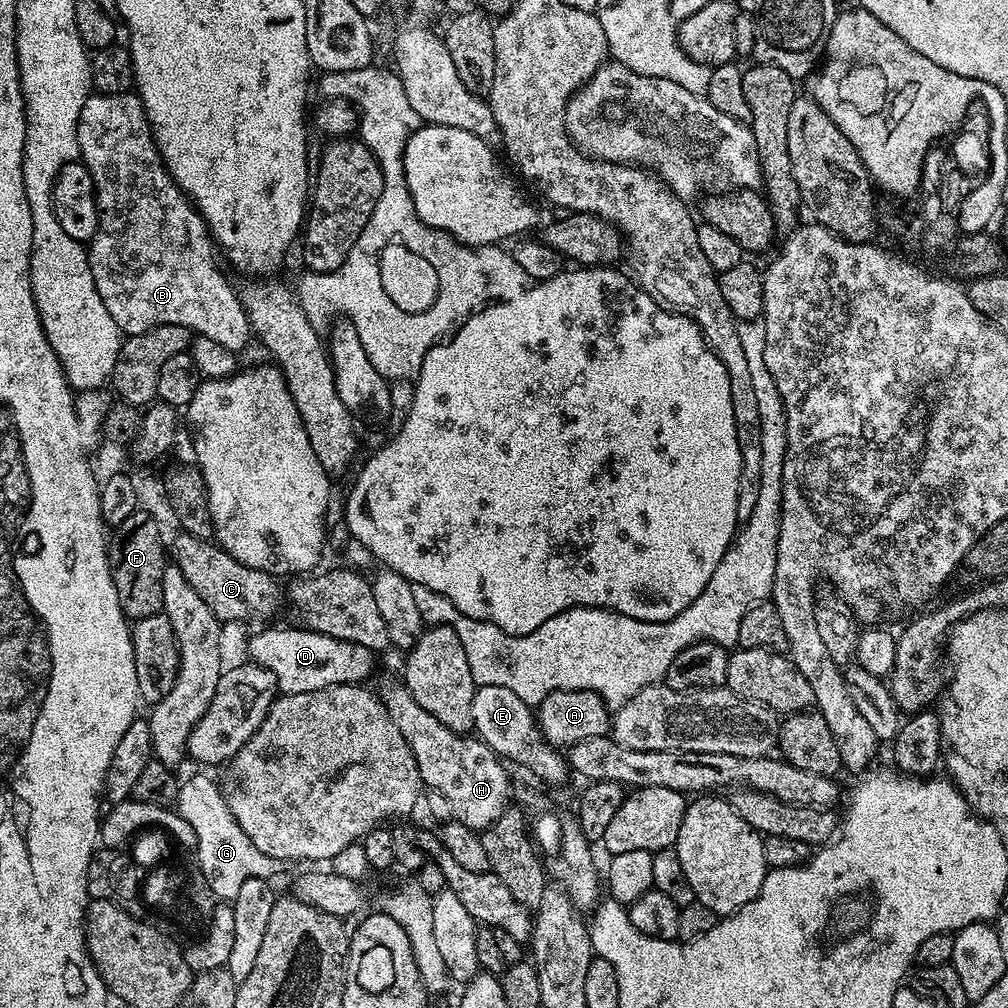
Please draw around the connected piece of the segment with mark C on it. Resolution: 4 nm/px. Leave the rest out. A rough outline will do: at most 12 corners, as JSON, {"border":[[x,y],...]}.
{"border":[[181,531],[171,563],[222,622],[280,608],[273,573]]}

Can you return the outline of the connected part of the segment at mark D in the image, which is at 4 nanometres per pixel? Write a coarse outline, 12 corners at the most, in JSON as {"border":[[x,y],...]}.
{"border":[[310,628],[248,640],[283,695],[363,685],[377,657]]}

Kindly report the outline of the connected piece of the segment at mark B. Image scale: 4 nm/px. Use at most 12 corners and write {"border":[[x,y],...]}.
{"border":[[135,91],[76,137],[94,286],[129,337],[254,333]]}

